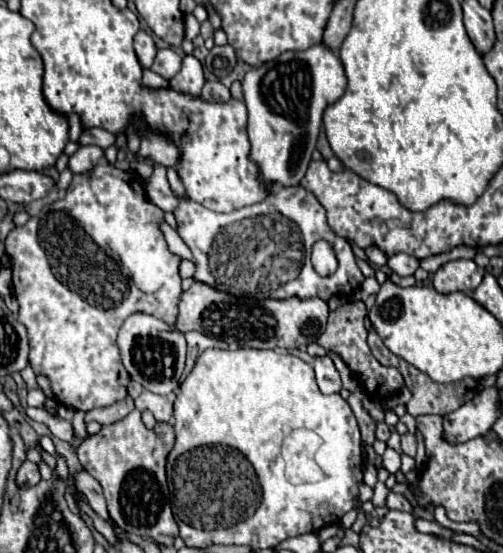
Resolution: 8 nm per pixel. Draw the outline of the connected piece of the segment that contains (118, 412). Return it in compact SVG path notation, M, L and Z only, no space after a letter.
M127 395L123 401L111 405L111 407L103 407L103 409L93 409L85 415L85 421L97 421L101 425L111 425L123 417L127 417L131 411L133 411L133 399Z

